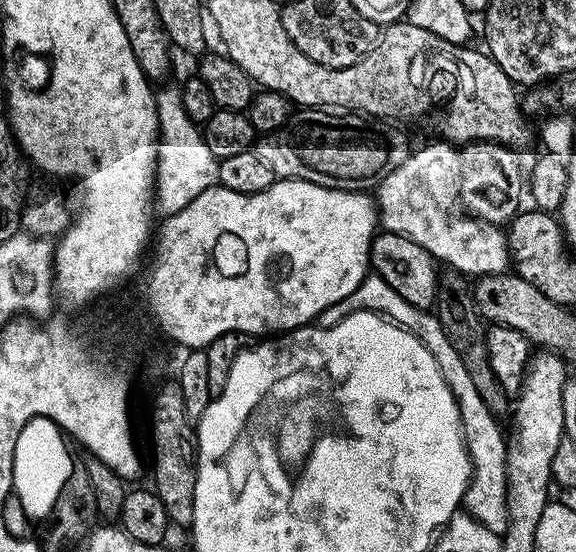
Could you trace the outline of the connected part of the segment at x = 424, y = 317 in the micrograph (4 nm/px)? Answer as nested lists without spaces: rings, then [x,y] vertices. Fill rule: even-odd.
[[[369,275],[349,297],[334,303],[334,307],[326,307],[326,311],[318,314],[314,324],[318,329],[334,327],[334,323],[342,323],[342,319],[346,319],[351,313],[365,311],[378,313],[381,317],[388,318],[389,321],[395,321],[397,325],[401,325],[403,329],[415,335],[428,348],[430,355],[434,355],[450,391],[458,403],[460,428],[464,431],[464,446],[467,447],[468,455],[472,459],[472,479],[468,482],[467,490],[464,492],[463,508],[490,531],[499,535],[503,534],[508,525],[506,433],[500,430],[501,422],[492,414],[490,407],[486,407],[486,403],[482,403],[482,395],[478,395],[473,381],[470,380],[470,371],[466,371],[458,351],[454,351],[450,339],[446,339],[446,331],[442,331],[442,323],[437,319],[435,312],[419,309],[406,303],[406,299],[402,299],[402,295],[398,295],[398,291],[394,291],[394,287],[390,287],[390,283],[386,283],[386,279]]]

